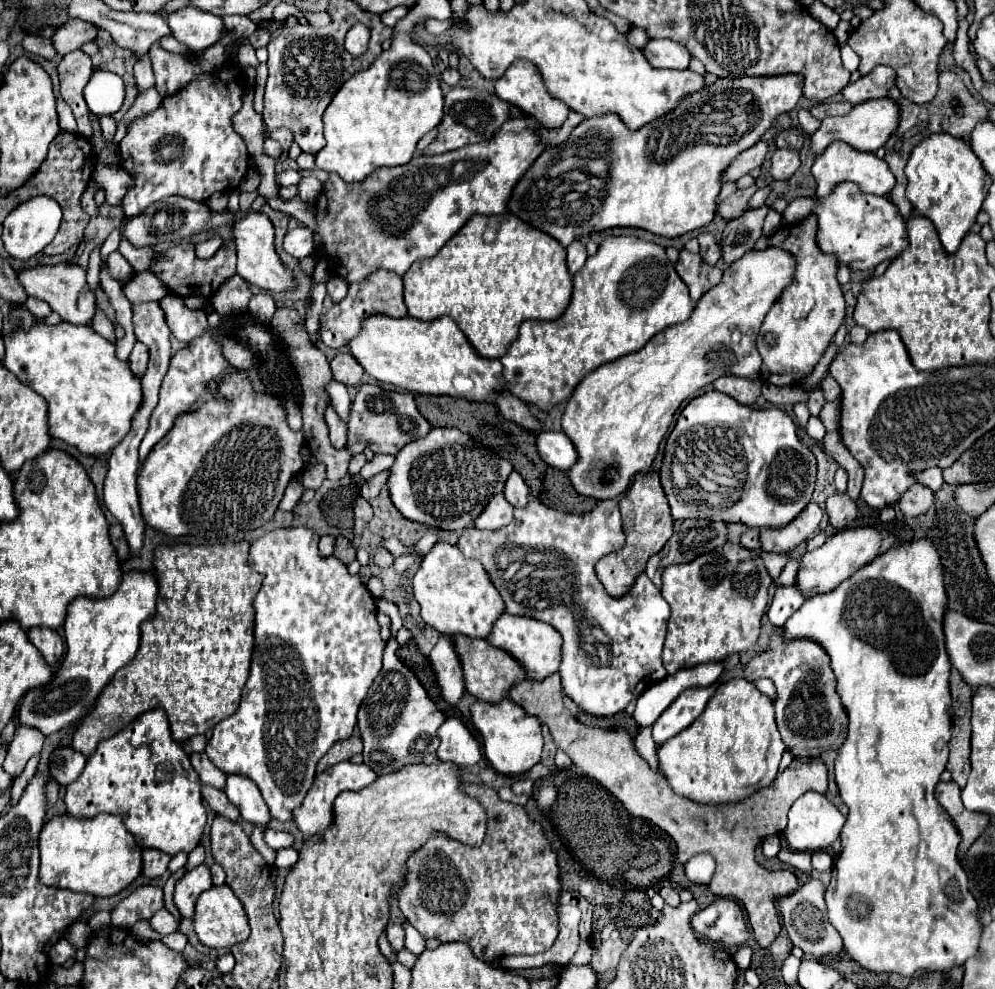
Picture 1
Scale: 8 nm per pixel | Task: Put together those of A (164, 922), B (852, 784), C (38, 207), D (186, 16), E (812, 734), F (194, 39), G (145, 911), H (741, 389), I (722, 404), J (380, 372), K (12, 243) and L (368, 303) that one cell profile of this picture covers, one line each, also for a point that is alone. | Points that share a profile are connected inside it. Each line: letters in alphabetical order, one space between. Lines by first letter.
A
B
C K
D F
E
G
H
I
J
L

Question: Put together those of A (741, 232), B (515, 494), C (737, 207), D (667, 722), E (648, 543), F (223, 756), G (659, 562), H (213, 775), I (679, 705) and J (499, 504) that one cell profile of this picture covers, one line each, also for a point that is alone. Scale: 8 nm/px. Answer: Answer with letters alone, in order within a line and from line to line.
A
B
C
D I
E
F
G
H
J

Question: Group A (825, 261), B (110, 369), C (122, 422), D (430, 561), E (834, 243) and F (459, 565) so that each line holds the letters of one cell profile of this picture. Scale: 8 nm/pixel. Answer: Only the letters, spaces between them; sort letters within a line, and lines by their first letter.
A
B C
D F
E

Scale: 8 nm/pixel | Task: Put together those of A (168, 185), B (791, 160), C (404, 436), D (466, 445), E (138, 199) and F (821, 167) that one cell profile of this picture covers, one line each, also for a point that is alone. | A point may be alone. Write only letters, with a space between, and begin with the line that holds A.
A E
B
C
D
F

